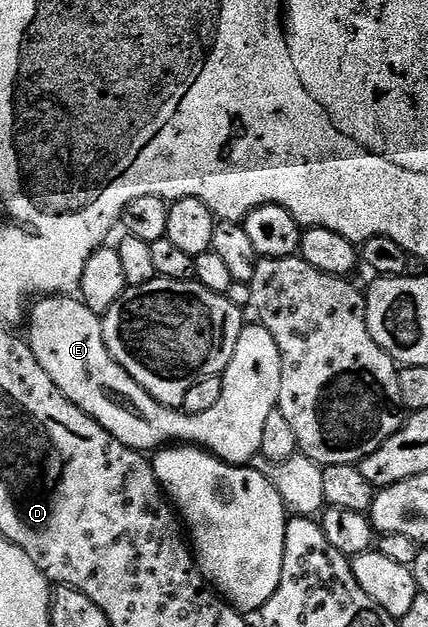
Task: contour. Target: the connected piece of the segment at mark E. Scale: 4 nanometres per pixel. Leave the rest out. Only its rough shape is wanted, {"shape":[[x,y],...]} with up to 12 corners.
{"shape":[[30,306],[37,363],[125,447],[260,456],[281,351],[244,324],[204,413],[157,403],[119,366],[100,314]]}

